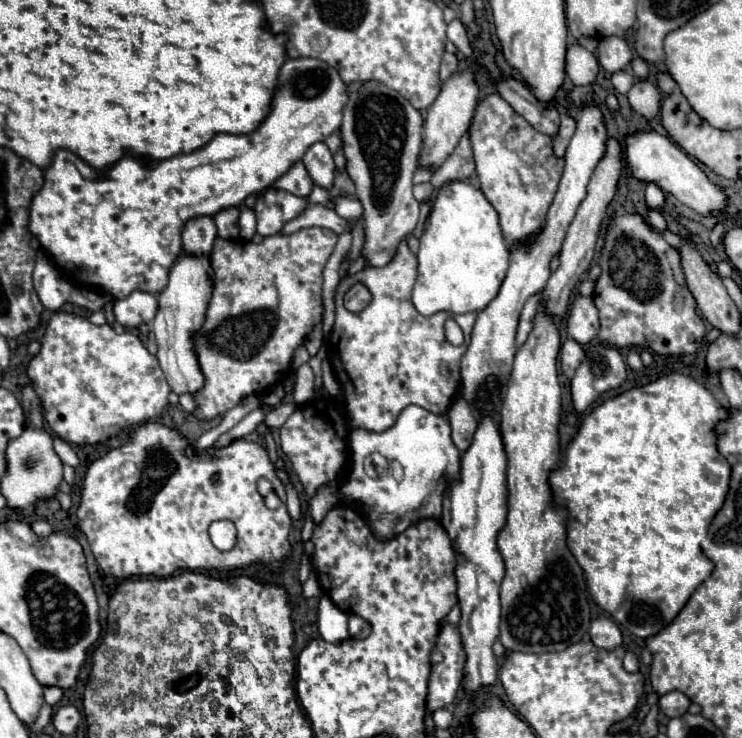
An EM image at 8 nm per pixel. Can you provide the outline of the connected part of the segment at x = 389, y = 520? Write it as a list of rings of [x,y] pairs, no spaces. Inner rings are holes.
[[[408,405],[394,427],[382,433],[368,429],[352,429],[348,435],[350,467],[346,479],[340,483],[340,501],[348,505],[362,505],[366,521],[378,539],[390,539],[402,533],[410,523],[422,517],[440,519],[442,493],[448,481],[458,479],[460,451],[450,437],[450,421],[446,413],[430,413],[418,405]],[[370,453],[380,453],[388,461],[398,461],[404,469],[402,479],[370,479],[364,477],[362,461]]]

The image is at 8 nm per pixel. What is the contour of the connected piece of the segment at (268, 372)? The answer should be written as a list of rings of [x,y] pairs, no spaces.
[[[308,227],[308,229],[300,229],[292,235],[272,235],[266,237],[262,243],[252,243],[252,241],[226,241],[226,239],[216,239],[210,254],[211,265],[214,271],[214,287],[212,297],[210,297],[210,305],[206,311],[206,321],[202,325],[202,329],[198,333],[194,333],[192,341],[194,341],[194,353],[198,357],[198,365],[202,369],[204,375],[204,385],[198,393],[194,393],[194,401],[196,401],[196,409],[194,409],[194,417],[196,419],[214,419],[220,417],[222,413],[226,413],[228,409],[232,409],[234,405],[238,405],[246,395],[256,393],[256,391],[266,391],[266,387],[272,387],[280,381],[284,381],[288,377],[290,371],[290,363],[292,363],[292,353],[298,345],[304,343],[306,335],[314,329],[314,325],[318,325],[322,321],[322,269],[324,263],[328,261],[328,257],[332,255],[334,247],[336,247],[338,235],[330,229],[322,229],[322,227]]]

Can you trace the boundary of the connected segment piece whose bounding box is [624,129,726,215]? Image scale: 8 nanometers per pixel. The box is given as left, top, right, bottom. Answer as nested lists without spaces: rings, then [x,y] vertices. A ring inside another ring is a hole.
[[[646,129],[646,131],[636,131],[632,135],[626,135],[624,141],[626,141],[624,145],[626,163],[638,181],[658,185],[662,191],[672,193],[678,201],[692,207],[700,215],[716,215],[726,209],[724,191],[712,181],[708,181],[704,171],[668,137],[656,133],[654,129]]]

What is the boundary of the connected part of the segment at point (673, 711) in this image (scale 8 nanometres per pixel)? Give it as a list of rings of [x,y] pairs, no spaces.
[[[670,691],[670,693],[662,695],[662,697],[658,697],[658,705],[668,717],[680,717],[680,715],[684,715],[688,711],[690,699],[680,691]]]

